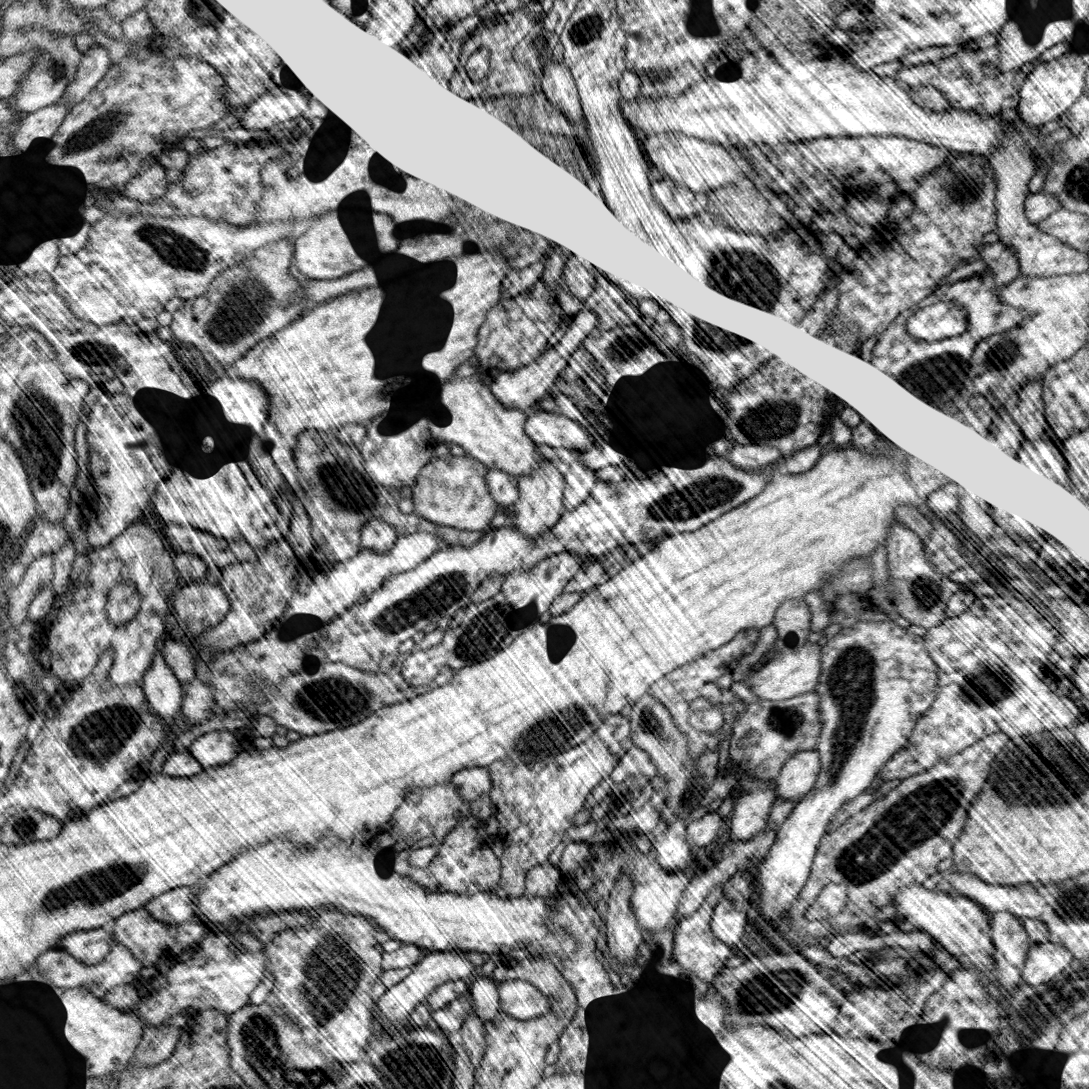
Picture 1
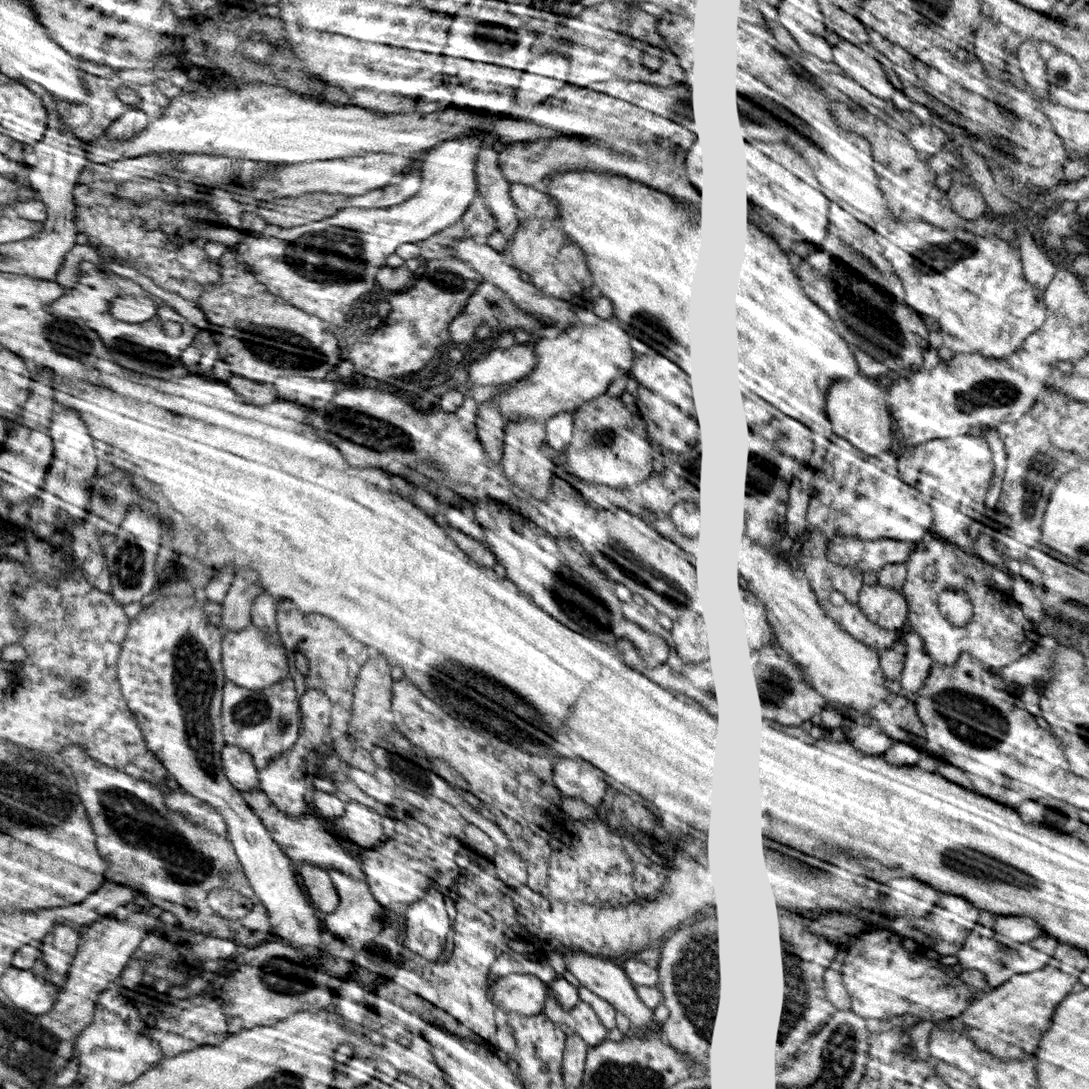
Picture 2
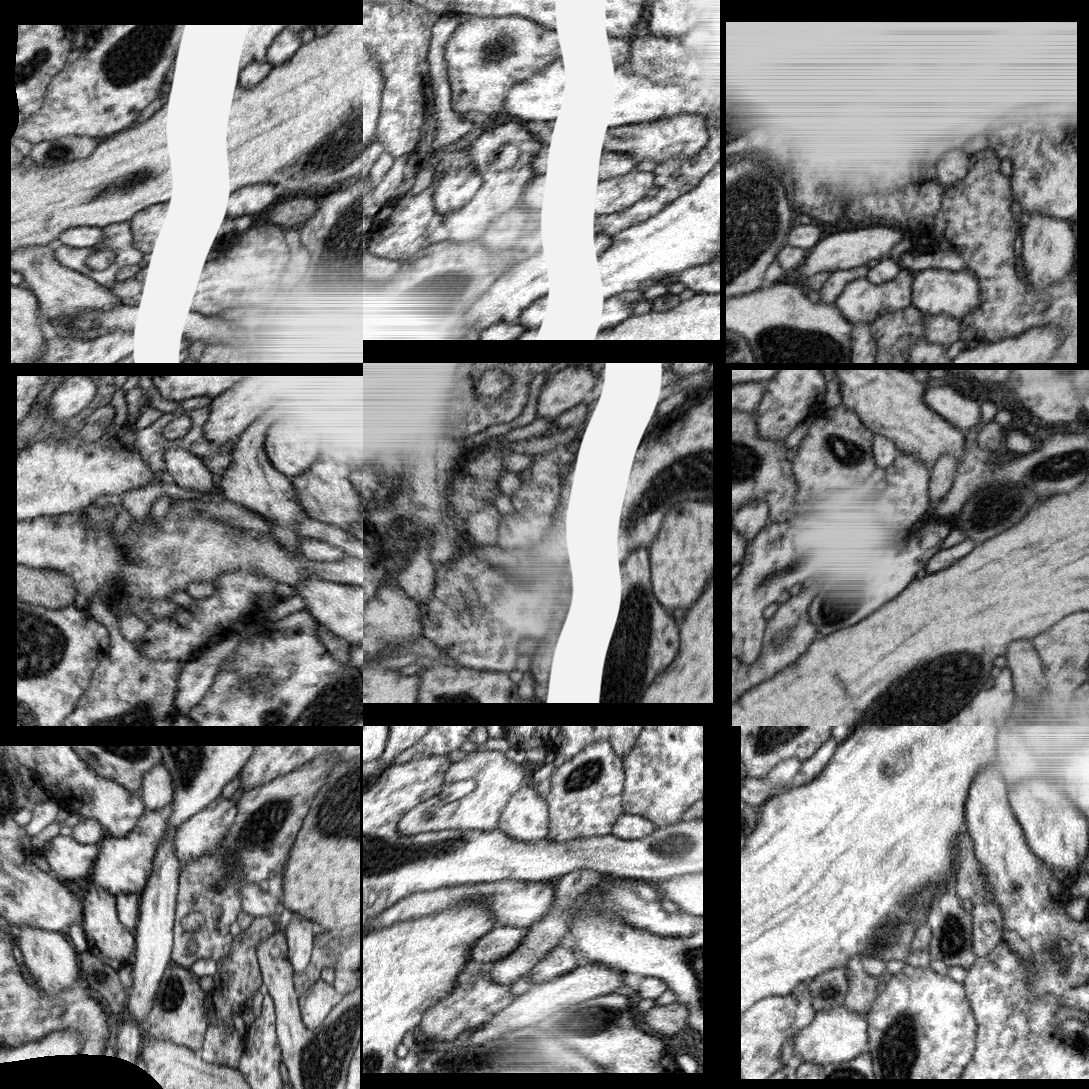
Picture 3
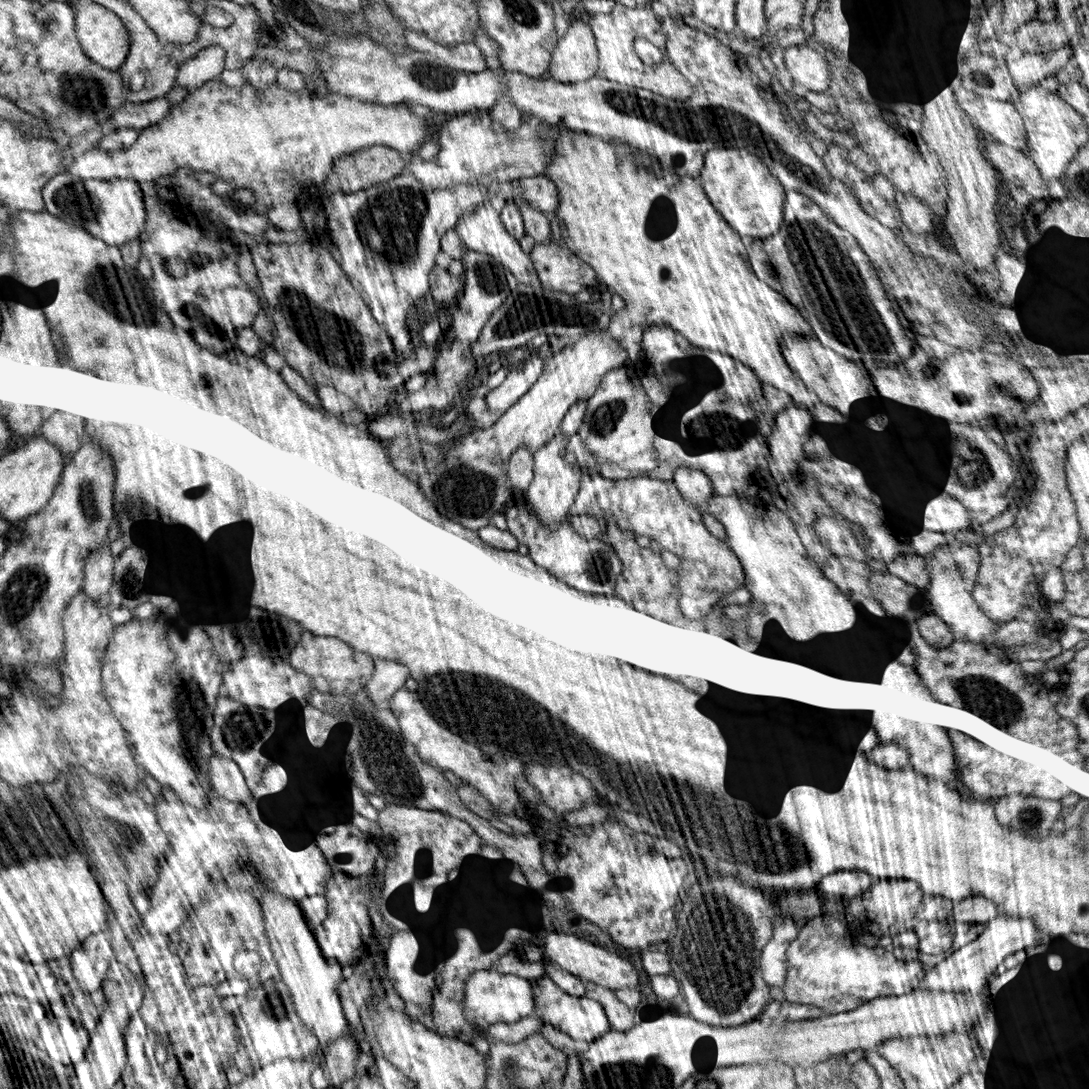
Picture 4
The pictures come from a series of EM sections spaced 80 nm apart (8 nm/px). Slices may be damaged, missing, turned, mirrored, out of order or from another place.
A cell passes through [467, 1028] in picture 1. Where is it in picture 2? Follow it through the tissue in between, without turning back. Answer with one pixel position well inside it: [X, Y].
[573, 1064]

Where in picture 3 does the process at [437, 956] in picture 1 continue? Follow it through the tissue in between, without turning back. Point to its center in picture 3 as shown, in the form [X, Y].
[845, 250]

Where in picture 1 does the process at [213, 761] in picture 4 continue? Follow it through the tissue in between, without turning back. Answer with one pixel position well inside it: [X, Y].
[798, 773]

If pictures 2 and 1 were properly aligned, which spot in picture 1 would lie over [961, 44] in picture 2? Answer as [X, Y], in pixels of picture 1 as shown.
[171, 49]

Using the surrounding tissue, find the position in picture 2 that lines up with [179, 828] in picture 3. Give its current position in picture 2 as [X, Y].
[224, 808]

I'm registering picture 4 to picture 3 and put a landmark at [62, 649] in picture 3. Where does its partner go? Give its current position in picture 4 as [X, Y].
[358, 237]

